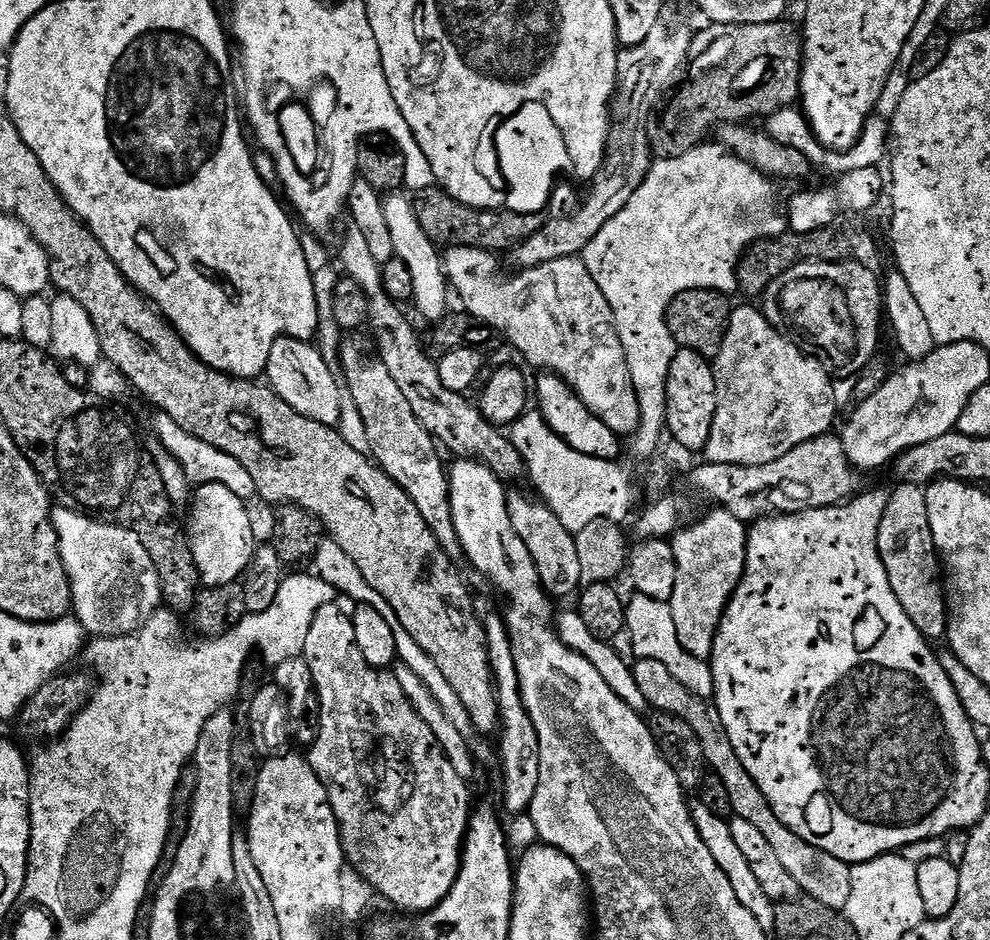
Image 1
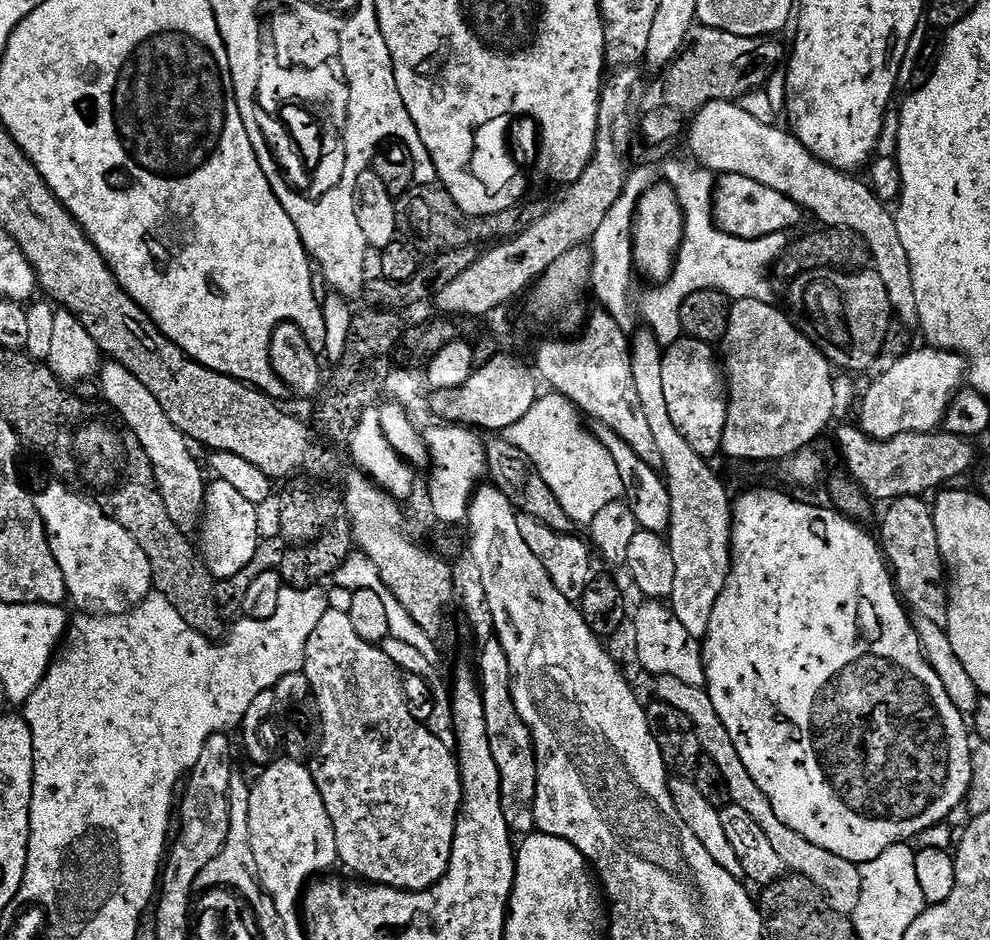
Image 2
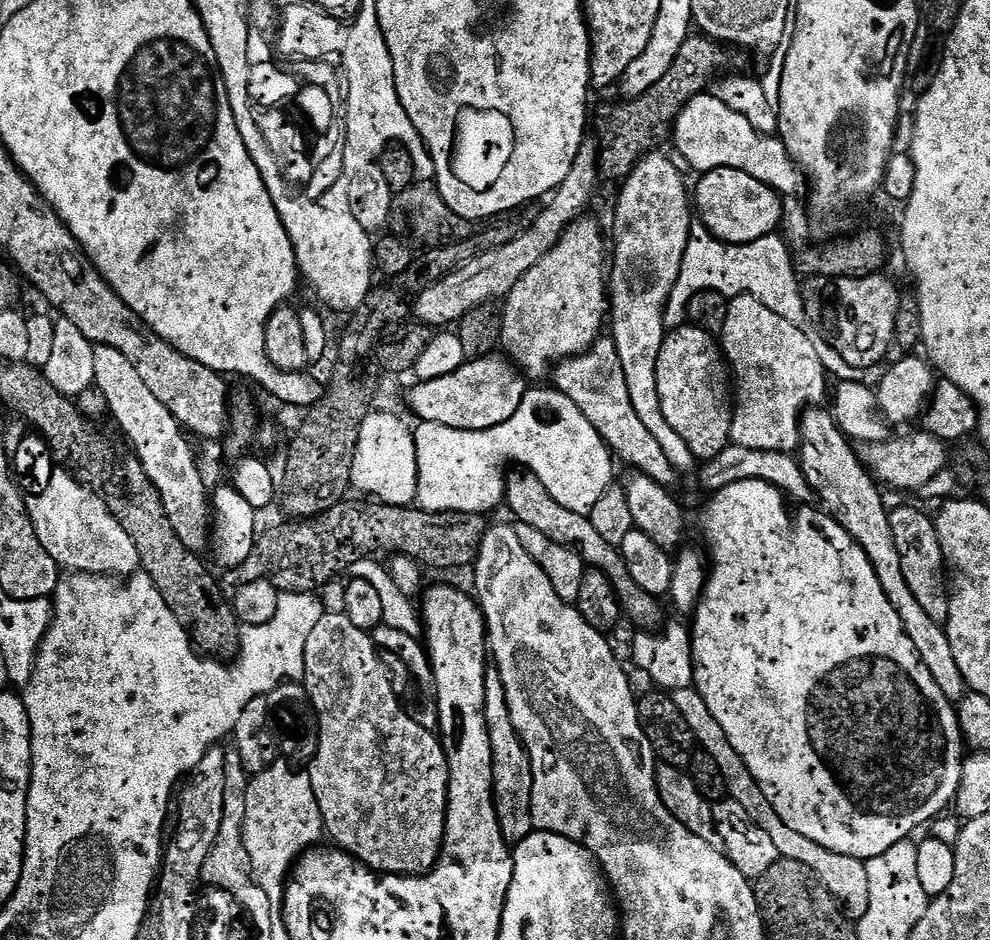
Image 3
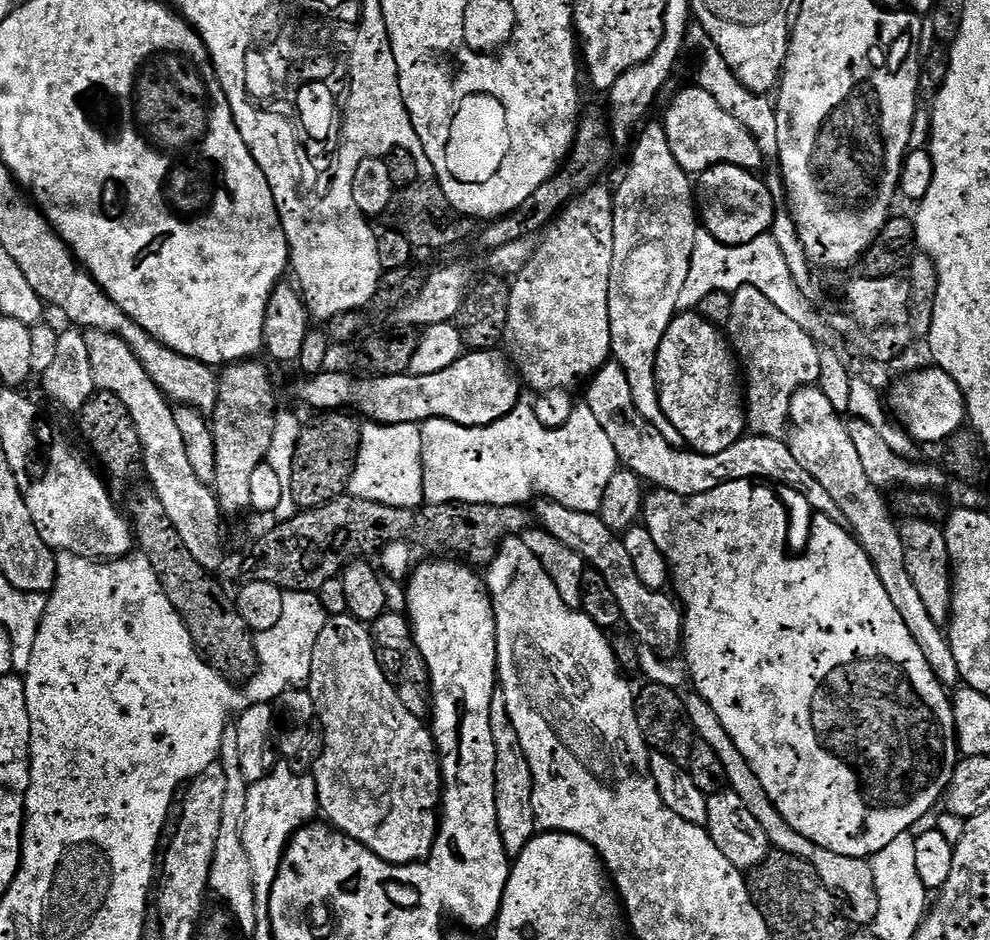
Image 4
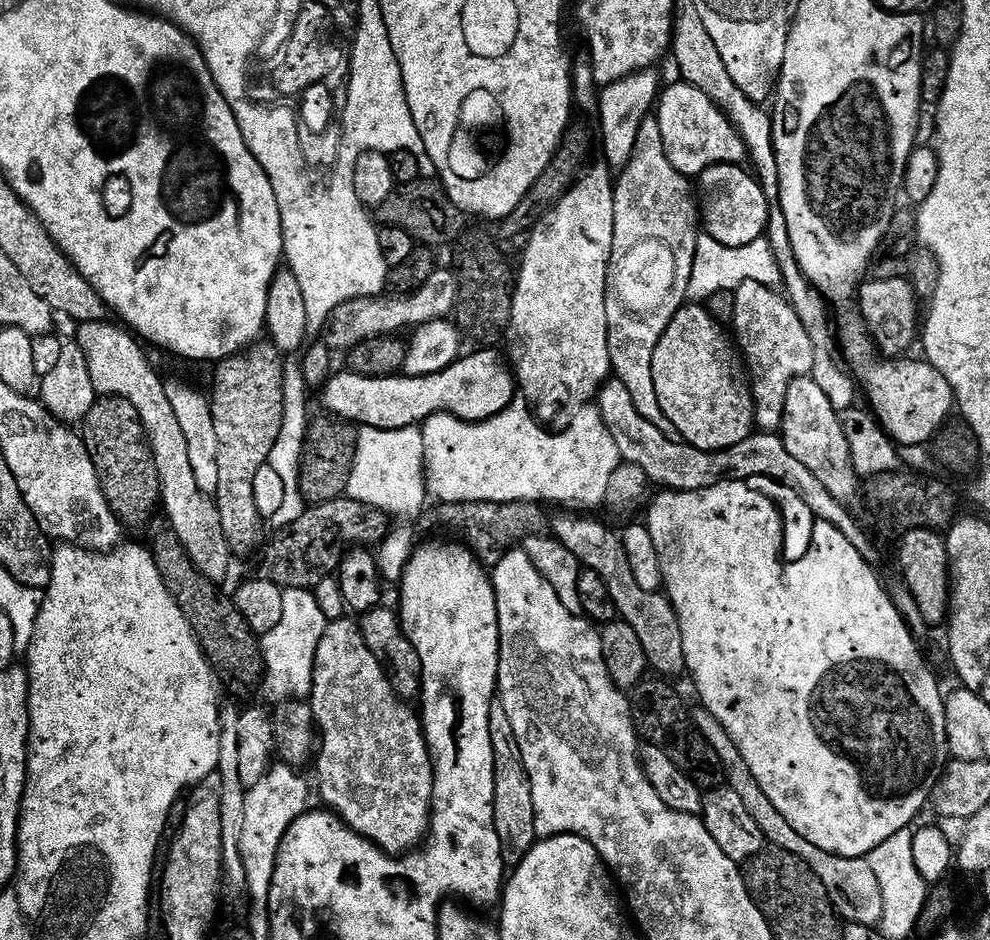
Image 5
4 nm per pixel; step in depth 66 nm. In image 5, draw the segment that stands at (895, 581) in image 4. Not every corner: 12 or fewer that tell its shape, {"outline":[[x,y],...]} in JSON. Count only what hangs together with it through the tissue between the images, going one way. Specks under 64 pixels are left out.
{"outline":[[811,376],[790,382],[778,432],[836,500],[862,480]]}

